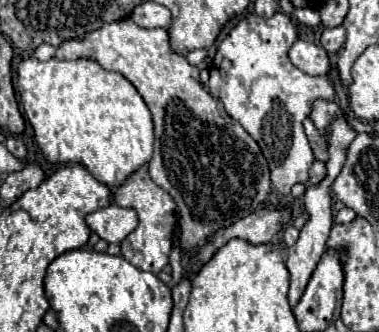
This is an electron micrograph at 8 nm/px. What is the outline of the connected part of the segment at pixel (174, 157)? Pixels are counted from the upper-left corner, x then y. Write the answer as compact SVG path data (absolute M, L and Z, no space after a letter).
M131 18L105 22L101 28L87 32L83 36L65 40L57 46L57 58L61 60L77 60L91 58L99 62L105 70L123 74L141 94L147 108L153 114L155 122L155 152L149 162L151 180L167 190L179 210L179 226L181 226L181 248L187 252L203 242L207 236L215 234L221 228L235 224L237 220L249 216L259 210L265 202L271 182L267 162L251 136L241 128L239 122L231 120L217 98L209 94L209 90L199 82L199 70L191 66L185 56L171 52L169 34L165 28L141 28Z

